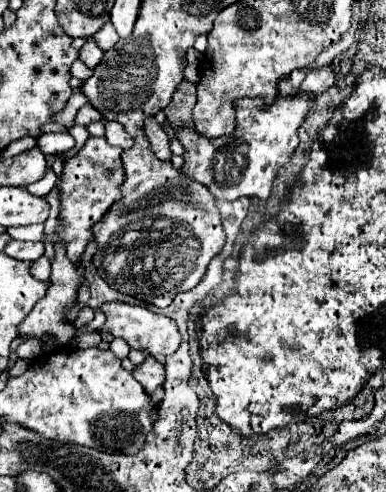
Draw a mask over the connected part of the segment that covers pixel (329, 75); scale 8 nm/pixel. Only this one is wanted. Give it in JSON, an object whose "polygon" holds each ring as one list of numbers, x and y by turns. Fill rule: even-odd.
{"polygon":[[326,65,322,69,310,69,306,73,306,79,302,81,298,93,300,95,310,95,310,97,318,97,322,95,324,91,328,91,334,83,334,73,332,73,332,67]]}

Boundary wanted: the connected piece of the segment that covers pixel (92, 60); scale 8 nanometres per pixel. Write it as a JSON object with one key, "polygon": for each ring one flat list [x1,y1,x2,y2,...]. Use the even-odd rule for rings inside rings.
{"polygon":[[88,39,84,45,82,45,82,49,80,49,80,59,90,67,90,69,94,69,96,65,98,65,98,61,102,59,102,49,98,47,98,43,94,41,94,39]]}

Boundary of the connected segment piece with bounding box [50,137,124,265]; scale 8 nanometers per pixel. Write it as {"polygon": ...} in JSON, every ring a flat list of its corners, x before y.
{"polygon":[[90,137,80,151,74,157,68,157,62,167,62,175,58,181,58,191,60,191,60,213,58,213,58,223,62,227,56,227,56,233,50,237,52,243,62,241,66,247,66,257,74,263,80,265,82,255,86,251,86,245,92,239,92,227,98,223,122,197,120,185,124,179,124,169,122,169,122,159,120,159,122,149,108,145,104,137]]}

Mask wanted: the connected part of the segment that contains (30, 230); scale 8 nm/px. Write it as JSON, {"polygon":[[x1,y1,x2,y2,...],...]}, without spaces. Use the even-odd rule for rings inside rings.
{"polygon":[[28,225,28,227,10,227,8,233,12,239,28,239,28,241,42,241,44,225]]}

